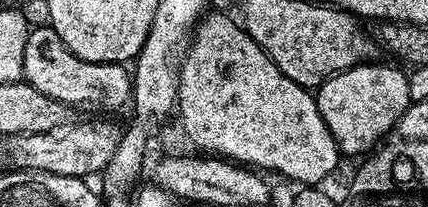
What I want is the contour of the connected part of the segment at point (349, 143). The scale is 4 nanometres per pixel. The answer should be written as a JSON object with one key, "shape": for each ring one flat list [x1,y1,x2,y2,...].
{"shape":[[381,62,361,63,331,76,316,88,317,108,342,156,359,155,376,148,386,138,384,135,396,128,399,117,409,108,406,72,392,62]]}

